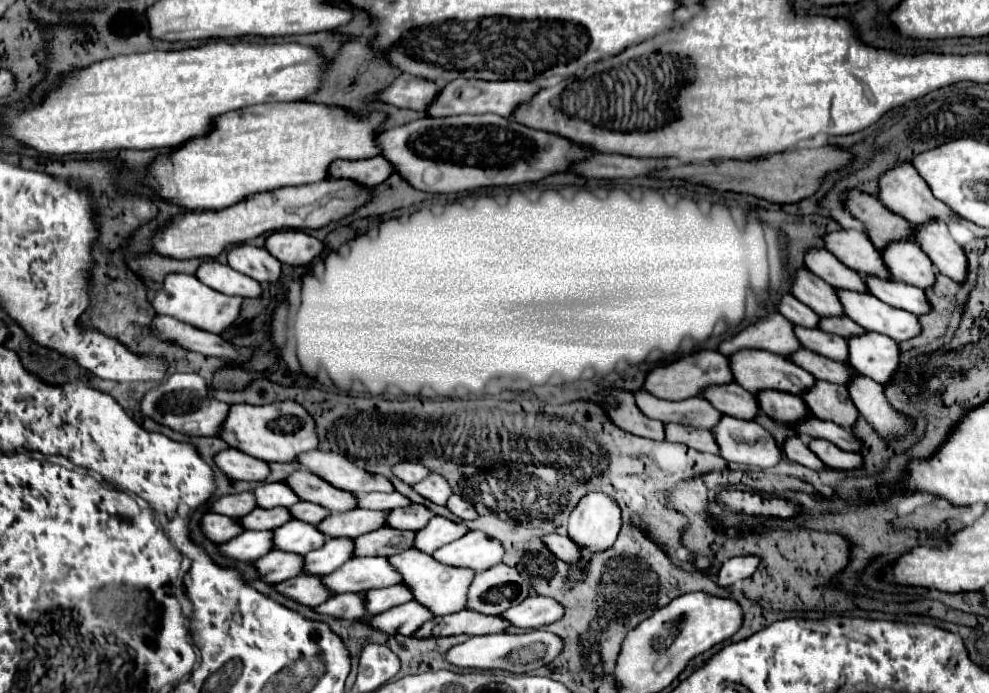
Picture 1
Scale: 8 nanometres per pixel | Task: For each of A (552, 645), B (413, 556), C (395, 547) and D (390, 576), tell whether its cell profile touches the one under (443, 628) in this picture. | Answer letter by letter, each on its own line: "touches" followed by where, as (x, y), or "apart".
A: touches (487, 633)
B: touches (449, 613)
C: apart
D: apart

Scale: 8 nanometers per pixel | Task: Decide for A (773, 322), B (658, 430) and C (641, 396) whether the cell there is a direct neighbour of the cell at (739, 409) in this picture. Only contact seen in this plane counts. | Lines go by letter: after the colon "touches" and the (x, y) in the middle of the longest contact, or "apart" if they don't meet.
A: apart
B: apart
C: touches (712, 404)

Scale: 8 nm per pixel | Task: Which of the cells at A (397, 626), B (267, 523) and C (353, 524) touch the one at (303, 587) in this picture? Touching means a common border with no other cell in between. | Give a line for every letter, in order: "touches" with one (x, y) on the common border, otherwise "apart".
A: apart
B: apart
C: apart

